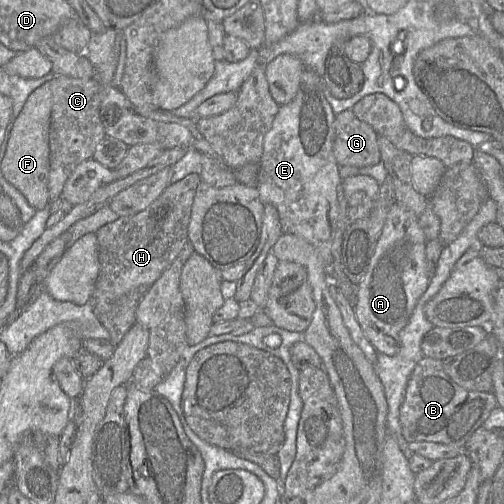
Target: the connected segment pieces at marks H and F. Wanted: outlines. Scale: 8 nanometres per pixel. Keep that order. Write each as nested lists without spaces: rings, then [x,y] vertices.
[[[190,173],[171,183],[146,209],[133,215],[119,217],[116,221],[102,226],[96,237],[99,244],[99,274],[93,295],[89,300],[99,322],[109,331],[110,342],[117,346],[130,328],[136,323],[136,311],[147,290],[173,263],[188,242],[188,227],[192,205],[201,176]]]
[[[47,81],[27,98],[21,112],[9,123],[6,132],[6,149],[1,161],[4,178],[19,190],[35,209],[45,208],[48,198],[47,179],[49,172],[49,126],[52,109],[51,82]]]

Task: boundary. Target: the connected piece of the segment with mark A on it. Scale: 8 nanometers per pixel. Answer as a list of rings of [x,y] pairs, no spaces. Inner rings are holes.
[[[395,202],[388,211],[367,272],[355,292],[356,318],[378,353],[394,356],[400,351],[400,332],[428,288],[426,243],[419,217]]]

